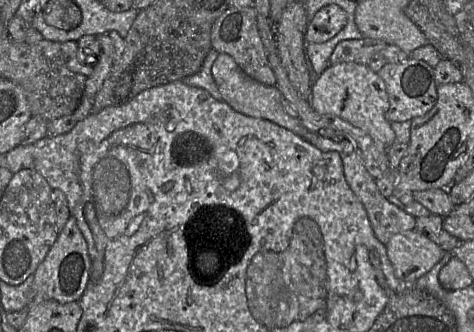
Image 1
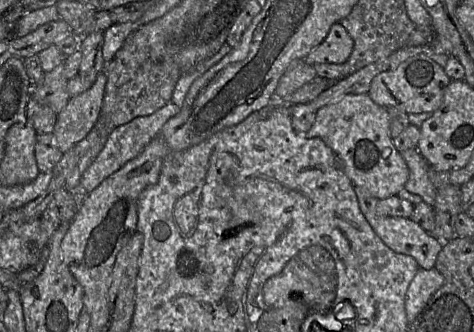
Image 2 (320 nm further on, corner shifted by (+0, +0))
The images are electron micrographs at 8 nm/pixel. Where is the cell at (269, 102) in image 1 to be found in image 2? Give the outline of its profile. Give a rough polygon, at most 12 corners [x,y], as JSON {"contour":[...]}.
{"contour":[[354,186],[359,208],[383,243],[435,267],[442,241],[411,218],[377,213],[378,199]]}

